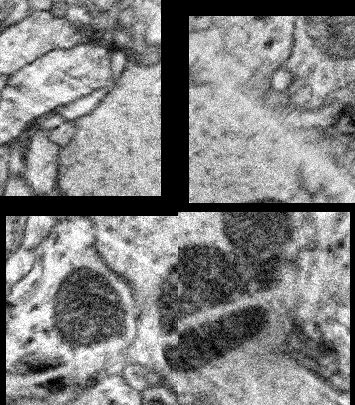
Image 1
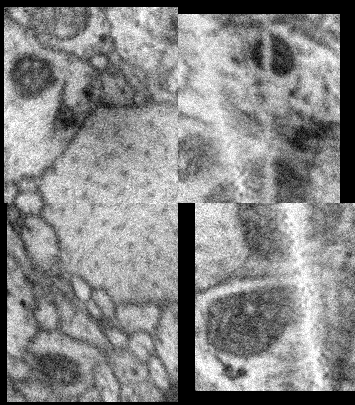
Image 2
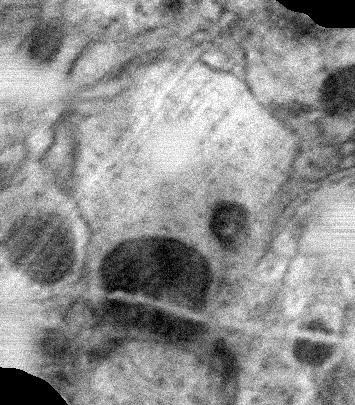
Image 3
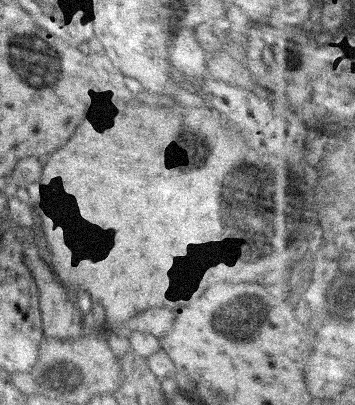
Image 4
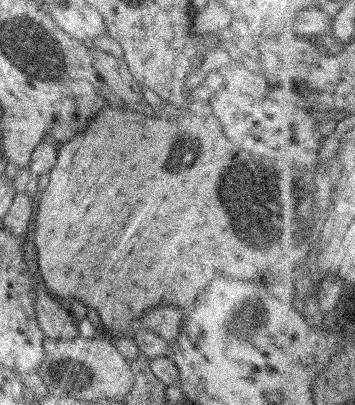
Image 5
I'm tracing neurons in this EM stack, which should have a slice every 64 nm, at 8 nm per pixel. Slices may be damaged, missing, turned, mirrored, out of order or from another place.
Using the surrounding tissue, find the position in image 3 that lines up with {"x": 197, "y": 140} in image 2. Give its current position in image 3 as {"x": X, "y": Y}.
{"x": 250, "y": 248}

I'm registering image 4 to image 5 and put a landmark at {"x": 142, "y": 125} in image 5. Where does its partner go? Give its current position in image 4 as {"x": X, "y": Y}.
{"x": 138, "y": 119}

